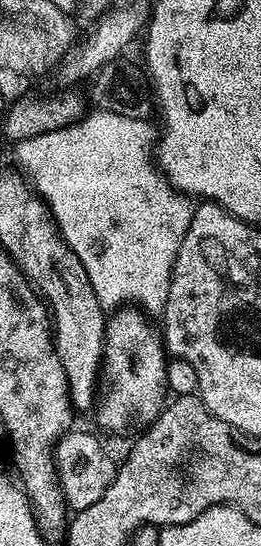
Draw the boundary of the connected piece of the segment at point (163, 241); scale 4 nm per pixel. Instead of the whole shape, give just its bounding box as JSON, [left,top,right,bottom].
[17,109,194,312]

